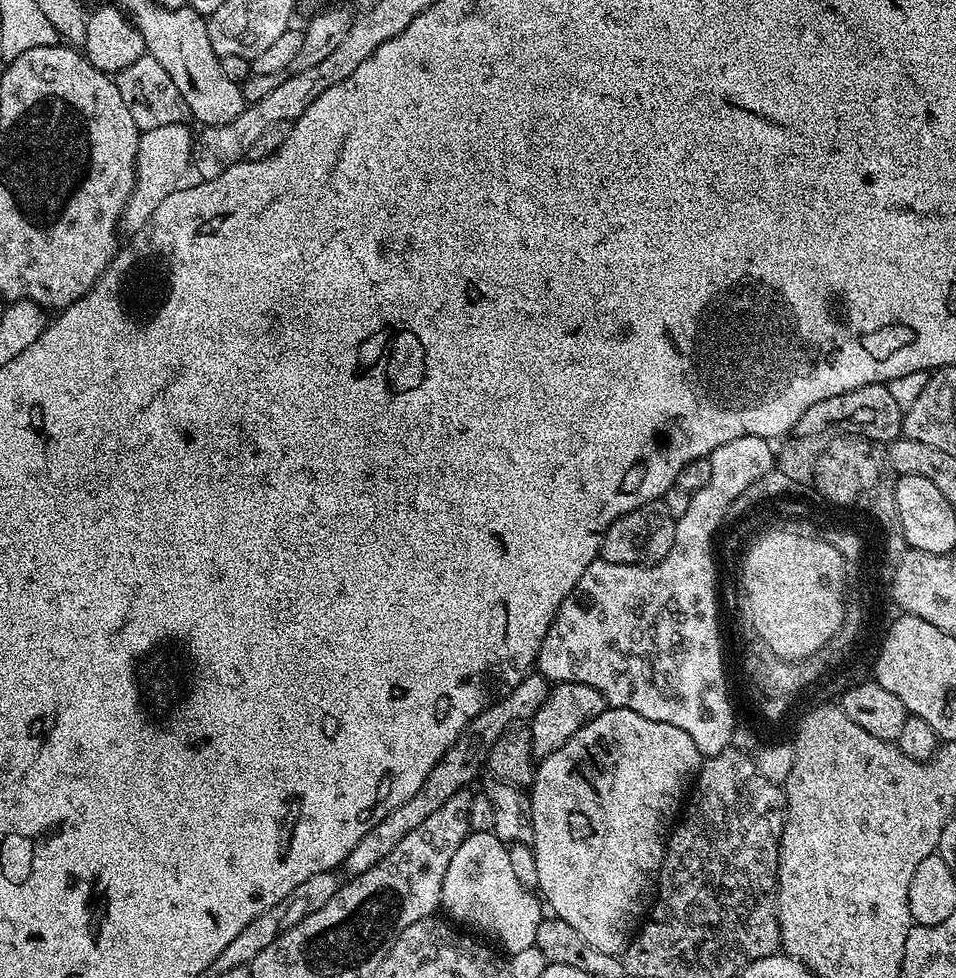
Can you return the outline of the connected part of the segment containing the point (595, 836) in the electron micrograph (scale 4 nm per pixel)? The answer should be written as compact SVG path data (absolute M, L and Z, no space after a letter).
M605 710L592 725L596 732L578 730L580 752L588 756L588 828L580 828L580 836L564 830L564 868L538 868L538 876L556 876L556 892L543 899L559 919L570 922L594 950L620 956L650 911L669 835L681 815L690 782L700 771L702 757L686 730L647 720L642 714L612 716Z

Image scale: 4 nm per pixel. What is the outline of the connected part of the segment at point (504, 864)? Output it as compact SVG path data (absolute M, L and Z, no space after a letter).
M472 832L462 846L458 846L454 858L450 858L450 866L446 866L440 902L443 911L448 911L457 925L477 928L481 937L497 940L505 948L505 953L511 954L535 945L542 919L541 901L535 891L518 882L510 867L508 845L493 833Z

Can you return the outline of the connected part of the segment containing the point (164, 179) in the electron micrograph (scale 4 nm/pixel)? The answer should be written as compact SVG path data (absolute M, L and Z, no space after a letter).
M185 124L157 126L154 130L141 132L136 151L136 181L130 198L120 215L119 227L131 234L142 230L150 222L150 214L162 206L162 201L170 198L172 192L181 187L180 179L190 172L192 162L192 141L194 132Z

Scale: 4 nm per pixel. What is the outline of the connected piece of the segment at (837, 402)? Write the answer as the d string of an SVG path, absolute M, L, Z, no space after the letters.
M887 384L858 386L858 390L846 390L846 394L834 394L834 398L810 406L802 413L794 429L796 436L822 436L833 431L835 424L853 424L859 435L868 437L873 442L891 442L904 431L905 409L894 402Z

